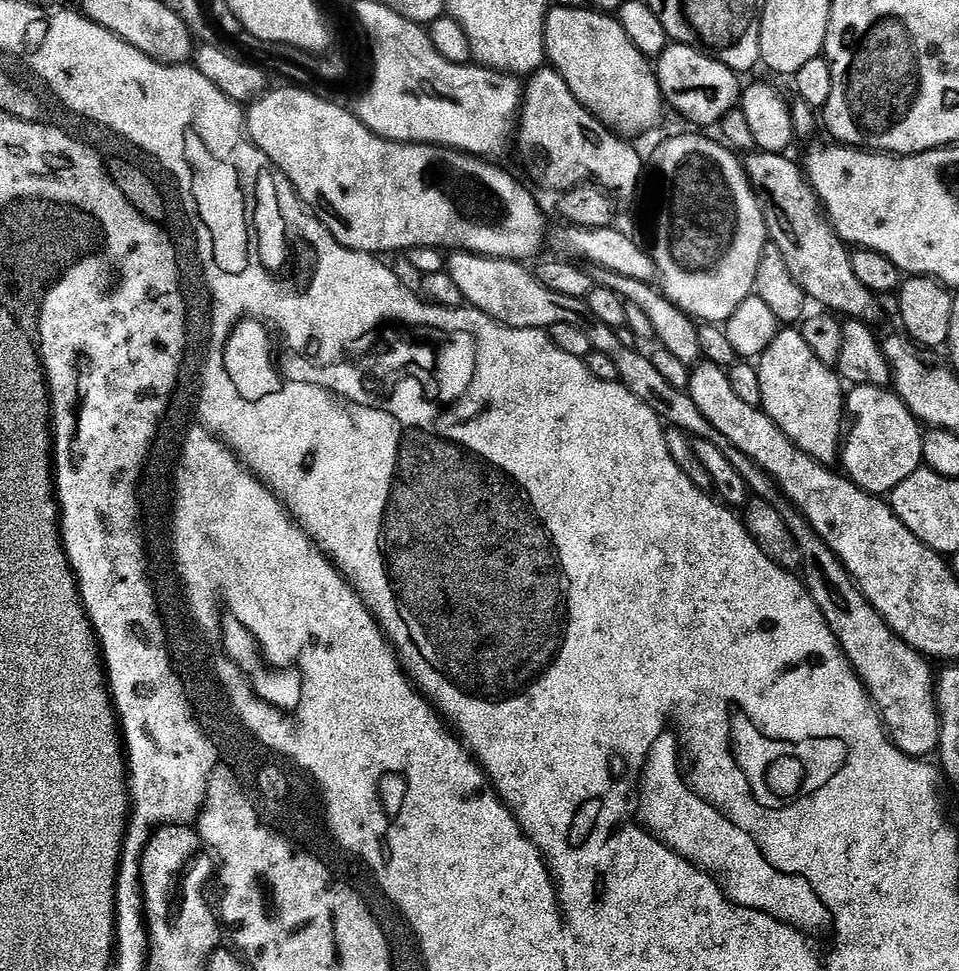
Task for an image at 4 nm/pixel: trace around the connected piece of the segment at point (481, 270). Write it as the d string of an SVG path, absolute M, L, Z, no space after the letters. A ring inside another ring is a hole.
M452 252L446 260L446 270L450 278L454 278L458 290L462 290L462 298L467 307L477 308L482 314L511 328L550 330L557 324L582 330L582 334L590 338L592 351L606 354L606 358L610 358L610 362L618 366L619 383L627 386L634 398L646 402L646 406L650 406L650 410L654 410L654 414L658 414L665 425L680 428L693 437L709 440L714 446L718 446L718 450L722 450L722 454L730 458L730 466L734 466L734 470L742 474L749 493L755 499L773 502L781 499L782 493L778 485L753 460L746 458L746 454L742 454L731 442L722 438L722 434L718 434L718 430L714 430L710 422L706 422L685 389L670 386L670 382L666 382L666 378L662 378L658 370L654 370L654 362L647 355L643 356L642 353L627 348L616 337L619 336L617 329L607 328L602 322L598 322L583 299L548 290L539 282L537 275L526 268L528 267L519 260L499 260L496 256L476 256L473 252Z

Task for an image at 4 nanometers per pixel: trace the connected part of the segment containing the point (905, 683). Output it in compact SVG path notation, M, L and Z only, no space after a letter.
M791 506L785 507L783 514L791 539L796 539L800 560L804 563L804 573L802 573L804 586L814 598L818 610L822 610L830 630L834 630L846 658L852 664L852 669L868 689L869 696L880 711L880 717L884 719L884 727L888 735L906 755L917 758L931 757L931 752L933 755L940 746L940 712L936 708L937 677L934 672L932 676L933 665L911 648L906 641L901 640L900 635L880 617L878 610L874 610L874 606L864 597L851 574L845 570L842 562L830 550L830 546L822 542L822 538L812 529L810 522Z

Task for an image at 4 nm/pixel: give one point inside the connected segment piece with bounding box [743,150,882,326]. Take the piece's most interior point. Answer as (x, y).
(821, 263)

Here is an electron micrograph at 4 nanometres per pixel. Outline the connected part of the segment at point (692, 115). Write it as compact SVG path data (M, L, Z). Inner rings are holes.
M669 43L656 58L654 71L665 103L700 126L719 125L720 120L730 109L737 107L742 98L739 75L691 44Z

